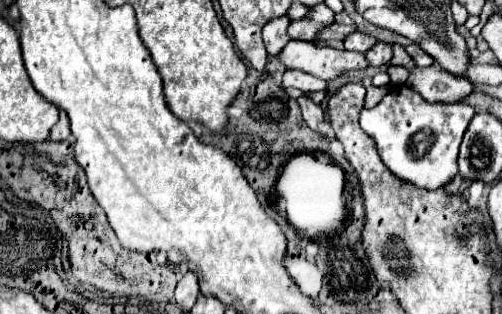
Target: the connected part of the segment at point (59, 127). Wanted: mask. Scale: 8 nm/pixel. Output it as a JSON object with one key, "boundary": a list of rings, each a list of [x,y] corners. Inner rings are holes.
{"boundary":[[[60,111],[60,121],[52,127],[50,131],[50,139],[52,141],[64,141],[70,135],[70,125],[68,125],[68,115],[64,111]]]}

